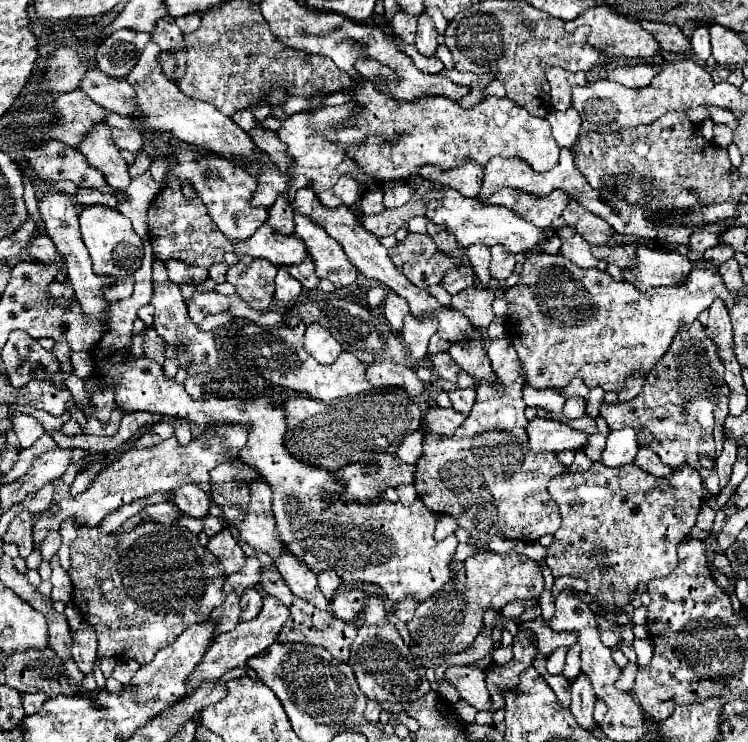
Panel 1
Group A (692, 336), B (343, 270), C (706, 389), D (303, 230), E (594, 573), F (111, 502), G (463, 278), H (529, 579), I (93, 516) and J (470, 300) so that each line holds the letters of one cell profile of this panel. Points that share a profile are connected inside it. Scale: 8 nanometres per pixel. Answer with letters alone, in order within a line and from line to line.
A C
B D
E
F I
G
H
J

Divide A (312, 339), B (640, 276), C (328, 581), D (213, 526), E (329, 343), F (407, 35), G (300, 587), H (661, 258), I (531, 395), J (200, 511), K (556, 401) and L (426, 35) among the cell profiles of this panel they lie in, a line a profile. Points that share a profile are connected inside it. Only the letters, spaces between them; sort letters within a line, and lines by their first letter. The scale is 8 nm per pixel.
A E
B H
C
D
F
G
I K
J
L

